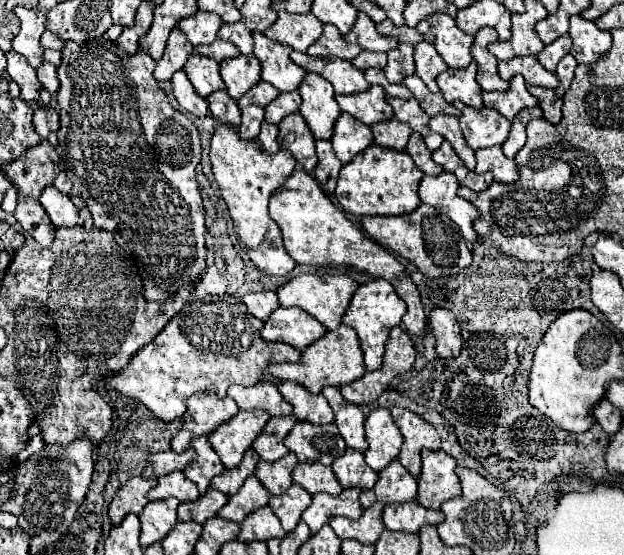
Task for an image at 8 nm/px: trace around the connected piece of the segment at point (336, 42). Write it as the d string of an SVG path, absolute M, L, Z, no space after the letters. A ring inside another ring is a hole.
M326 24L322 36L306 52L310 56L336 56L342 60L352 60L354 56L360 54L360 50L360 46L346 42L340 30L336 30L336 26Z

